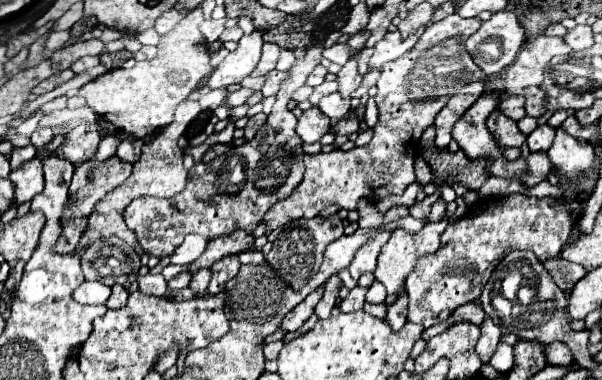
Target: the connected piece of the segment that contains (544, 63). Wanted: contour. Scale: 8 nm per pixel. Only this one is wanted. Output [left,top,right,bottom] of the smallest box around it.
[503,36,571,118]

